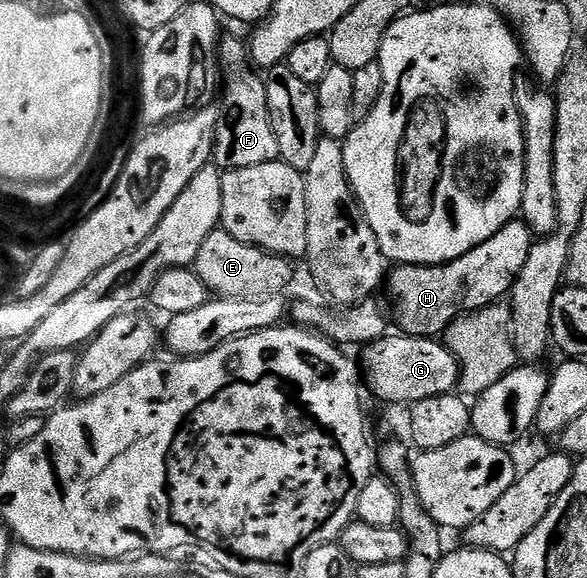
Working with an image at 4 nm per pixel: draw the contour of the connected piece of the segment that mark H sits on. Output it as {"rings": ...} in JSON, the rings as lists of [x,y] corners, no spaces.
{"rings":[[[513,220],[507,222],[498,233],[490,236],[490,240],[479,242],[470,252],[466,252],[461,258],[454,259],[453,262],[444,262],[441,266],[412,266],[400,264],[395,267],[396,271],[391,271],[387,279],[387,289],[392,289],[392,294],[396,297],[396,310],[394,306],[394,322],[396,322],[403,333],[419,338],[436,338],[443,335],[448,327],[461,317],[464,305],[468,305],[469,311],[475,312],[483,310],[485,306],[490,306],[501,301],[500,297],[507,295],[516,282],[518,272],[522,272],[522,264],[526,264],[526,256],[530,256],[534,233],[523,220]]]}

